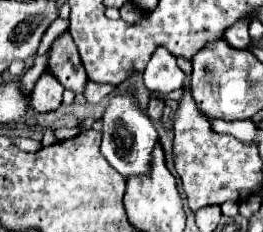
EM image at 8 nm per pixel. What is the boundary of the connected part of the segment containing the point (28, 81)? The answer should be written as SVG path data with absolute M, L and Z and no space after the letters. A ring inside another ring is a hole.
M48 53L43 56L36 56L34 65L29 68L21 77L20 82L22 84L22 91L29 98L37 79L43 73L45 64L48 60Z

